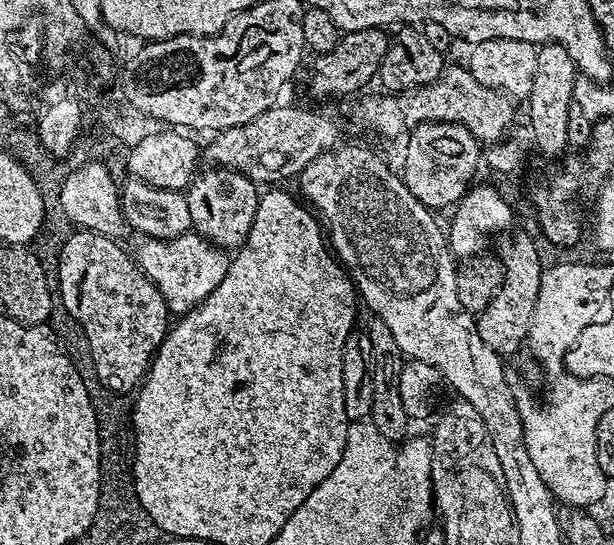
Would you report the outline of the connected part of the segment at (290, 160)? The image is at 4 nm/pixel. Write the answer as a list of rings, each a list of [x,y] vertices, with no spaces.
[[[277,104],[246,124],[226,128],[215,135],[208,147],[203,147],[202,158],[209,167],[236,170],[250,181],[280,184],[283,178],[298,176],[317,158],[337,145],[336,126],[328,114],[316,110],[295,110],[292,106]]]

